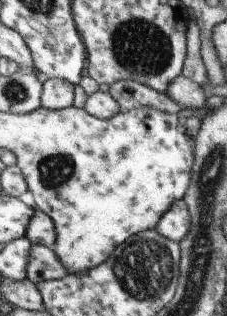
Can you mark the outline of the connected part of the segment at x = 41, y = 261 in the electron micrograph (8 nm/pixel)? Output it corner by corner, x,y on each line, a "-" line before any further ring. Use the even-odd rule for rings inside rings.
33,244
27,269
28,279
38,285
40,282
65,278
68,274
67,267
52,248

